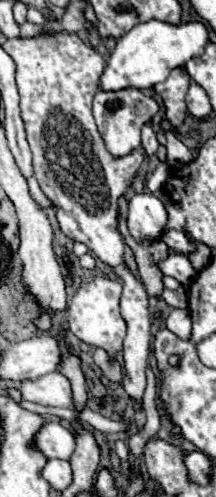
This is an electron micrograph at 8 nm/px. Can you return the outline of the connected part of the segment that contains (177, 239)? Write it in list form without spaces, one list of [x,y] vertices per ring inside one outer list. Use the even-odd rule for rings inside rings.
[[[170,229],[170,231],[166,231],[166,233],[162,235],[162,241],[168,245],[168,249],[172,249],[172,251],[176,251],[176,253],[190,255],[190,253],[196,251],[196,243],[194,243],[190,237],[186,237],[182,231]]]

